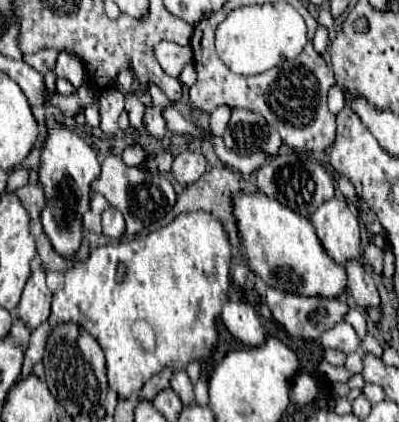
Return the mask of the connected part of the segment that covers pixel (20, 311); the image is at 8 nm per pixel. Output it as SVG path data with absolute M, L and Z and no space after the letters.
M37 271L29 277L21 301L17 305L17 317L29 327L35 329L47 321L51 313L51 297L53 293L45 285L45 273Z

